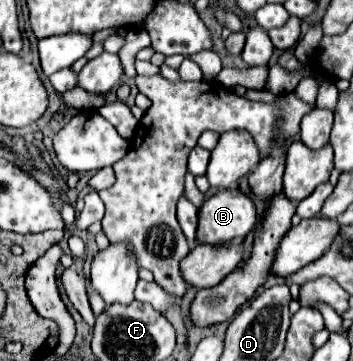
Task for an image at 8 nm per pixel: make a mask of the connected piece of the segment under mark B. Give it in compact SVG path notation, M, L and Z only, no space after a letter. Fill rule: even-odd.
M239 188L219 190L199 208L197 240L207 244L247 236L257 222L253 200Z

